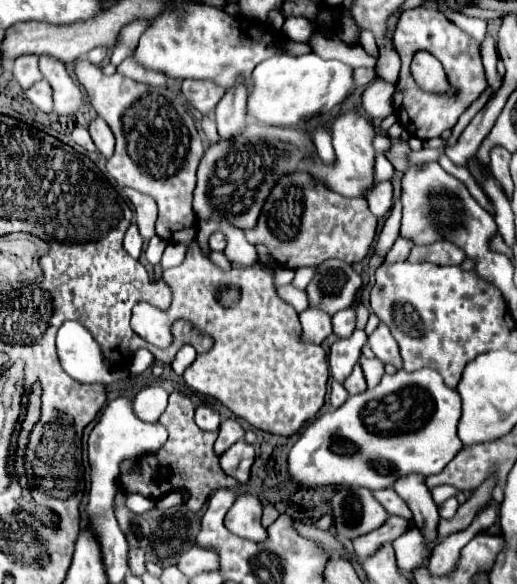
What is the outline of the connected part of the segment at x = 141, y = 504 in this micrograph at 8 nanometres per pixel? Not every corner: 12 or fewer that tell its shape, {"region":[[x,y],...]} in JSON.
{"region":[[129,494],[127,506],[135,514],[153,508],[153,500]]}

